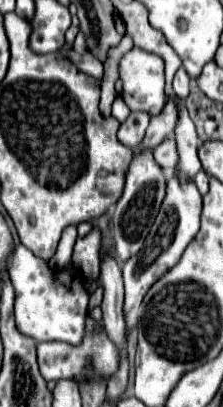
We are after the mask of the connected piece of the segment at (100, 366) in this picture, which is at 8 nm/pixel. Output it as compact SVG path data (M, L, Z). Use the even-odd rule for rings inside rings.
M88 313L85 317L85 335L83 341L79 345L69 345L63 341L45 341L45 343L37 343L37 361L39 361L39 369L41 375L47 381L59 381L59 379L69 379L79 383L83 379L83 373L87 369L93 369L93 377L95 379L111 379L111 375L119 369L121 363L121 353L119 347L107 337L107 331L101 327L101 323L97 323L95 319L91 319Z

